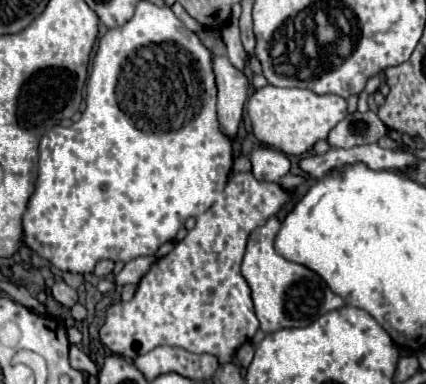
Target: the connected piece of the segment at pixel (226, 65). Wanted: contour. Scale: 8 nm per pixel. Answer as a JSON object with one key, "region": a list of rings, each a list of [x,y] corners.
{"region":[[[214,57],[214,73],[218,85],[218,121],[228,139],[234,139],[242,121],[242,109],[248,99],[248,77],[238,71],[226,57]]]}

